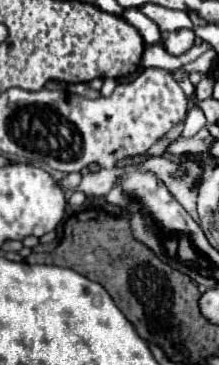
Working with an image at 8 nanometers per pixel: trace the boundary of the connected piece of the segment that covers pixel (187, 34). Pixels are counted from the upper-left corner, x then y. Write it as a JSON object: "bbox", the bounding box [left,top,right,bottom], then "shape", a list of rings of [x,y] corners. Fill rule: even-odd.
{"bbox":[164,30,194,56],"shape":[[[190,30],[170,32],[164,40],[164,50],[172,56],[180,56],[180,54],[188,52],[192,46],[194,46],[194,32],[190,32]]]}

